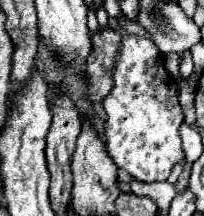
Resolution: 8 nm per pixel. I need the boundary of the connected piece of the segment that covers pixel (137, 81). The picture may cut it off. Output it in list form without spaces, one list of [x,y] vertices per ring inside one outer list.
[[[126,36],[112,72],[114,88],[104,100],[106,148],[118,168],[130,172],[140,182],[164,182],[172,168],[182,162],[184,150],[178,134],[184,122],[178,104],[178,82],[164,70],[160,50],[146,38]]]

